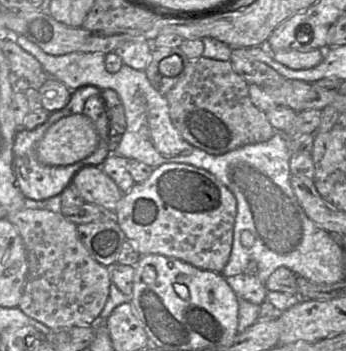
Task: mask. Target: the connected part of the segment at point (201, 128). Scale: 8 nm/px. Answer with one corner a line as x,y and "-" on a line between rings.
204,56
189,59
182,78
165,97
171,121
181,136
196,148
213,155
268,141
277,132
266,113
252,103
249,84
234,70
229,60

